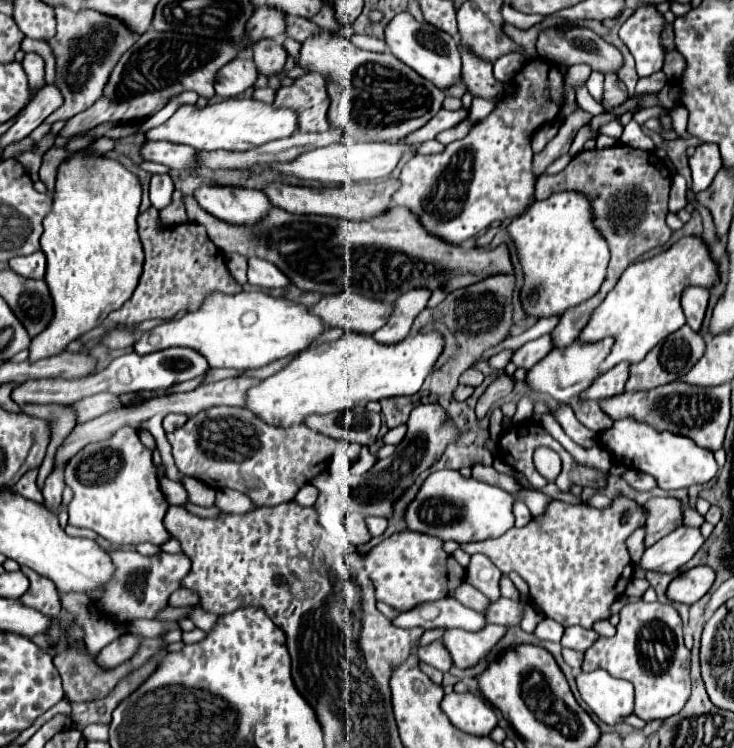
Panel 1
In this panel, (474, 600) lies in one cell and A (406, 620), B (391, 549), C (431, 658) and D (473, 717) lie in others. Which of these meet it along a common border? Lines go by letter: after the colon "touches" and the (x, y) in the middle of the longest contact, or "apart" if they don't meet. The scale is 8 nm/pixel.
A: touches (467, 606)
B: touches (457, 588)
C: apart
D: apart

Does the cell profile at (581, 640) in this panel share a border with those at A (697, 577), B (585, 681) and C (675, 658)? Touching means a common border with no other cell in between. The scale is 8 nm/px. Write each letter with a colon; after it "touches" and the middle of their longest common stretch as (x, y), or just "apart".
A: apart
B: apart
C: touches (592, 645)

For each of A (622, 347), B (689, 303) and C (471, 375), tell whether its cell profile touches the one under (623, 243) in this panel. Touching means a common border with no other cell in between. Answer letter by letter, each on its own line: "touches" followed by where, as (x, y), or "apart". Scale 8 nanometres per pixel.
A: touches (605, 296)
B: apart
C: apart

